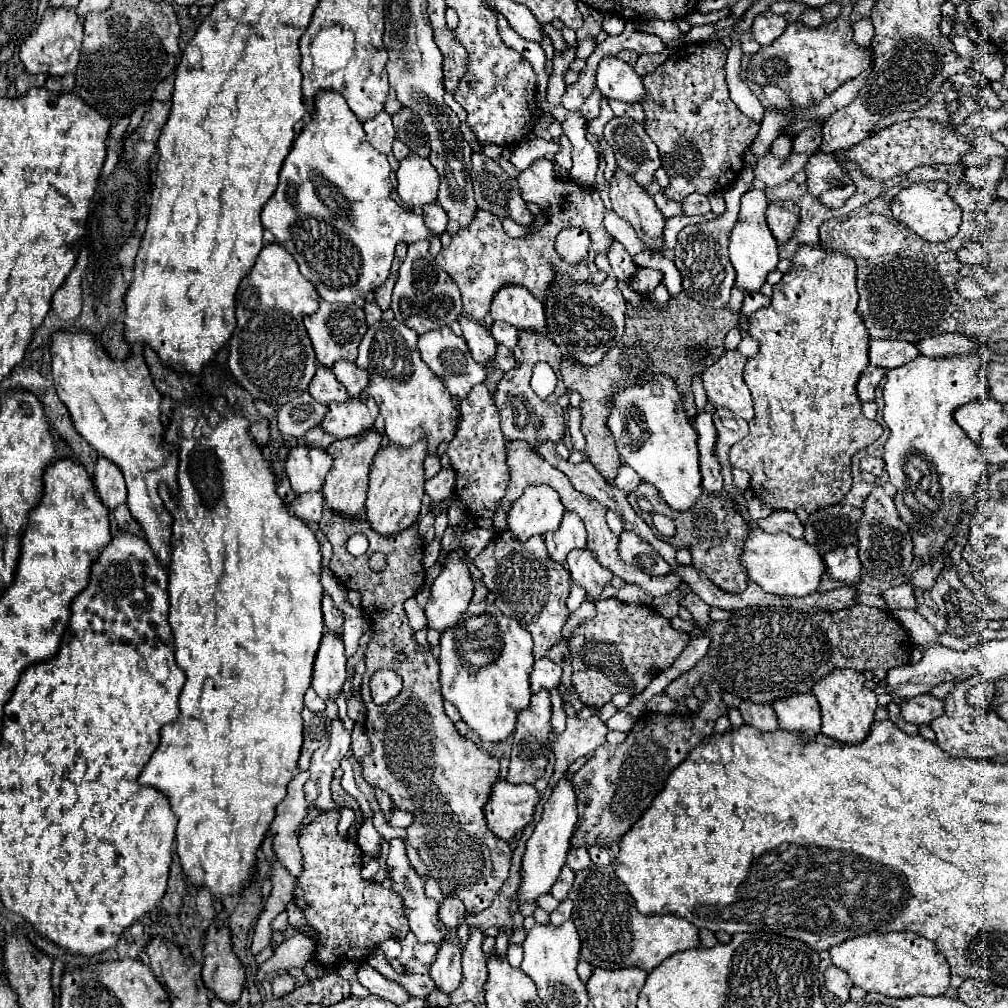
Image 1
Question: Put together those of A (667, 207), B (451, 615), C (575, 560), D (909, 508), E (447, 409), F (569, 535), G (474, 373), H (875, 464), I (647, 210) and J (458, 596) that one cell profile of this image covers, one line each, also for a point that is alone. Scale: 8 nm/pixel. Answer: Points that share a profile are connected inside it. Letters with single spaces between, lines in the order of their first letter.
A
B J
C
D
E
F
G
H
I

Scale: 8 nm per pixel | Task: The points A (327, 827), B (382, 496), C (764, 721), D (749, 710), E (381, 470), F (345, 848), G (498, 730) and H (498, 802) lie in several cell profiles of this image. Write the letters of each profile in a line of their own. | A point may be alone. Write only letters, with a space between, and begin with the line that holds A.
A F
B E
C D
G
H

